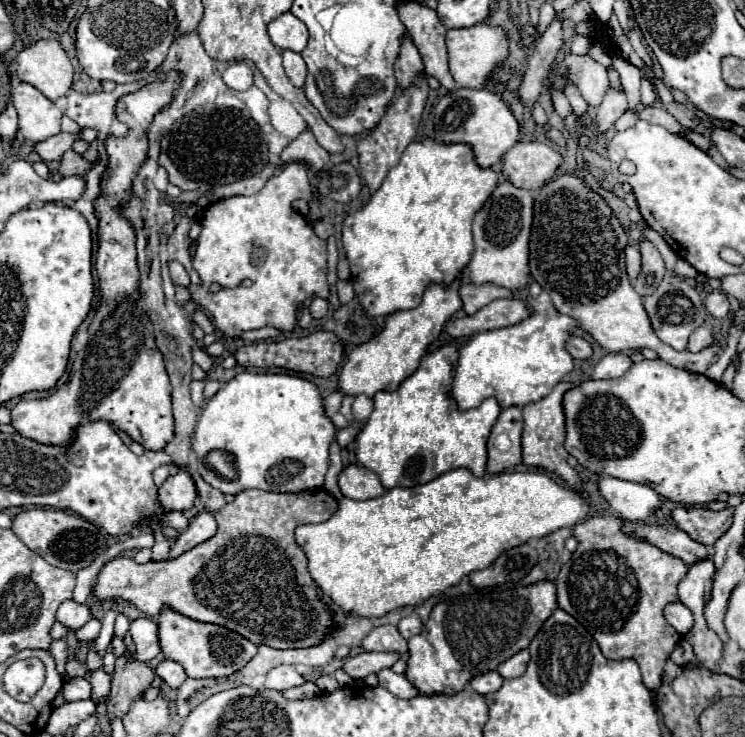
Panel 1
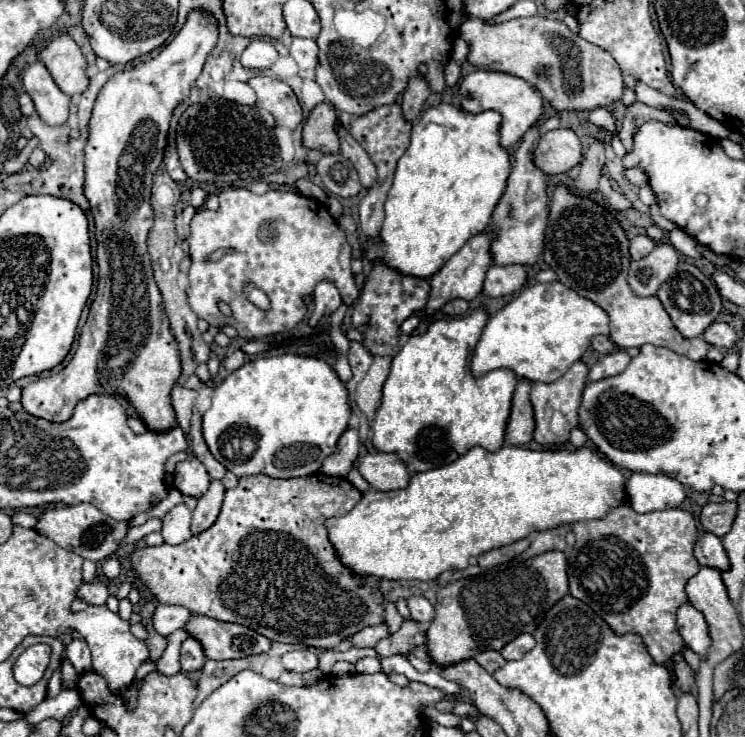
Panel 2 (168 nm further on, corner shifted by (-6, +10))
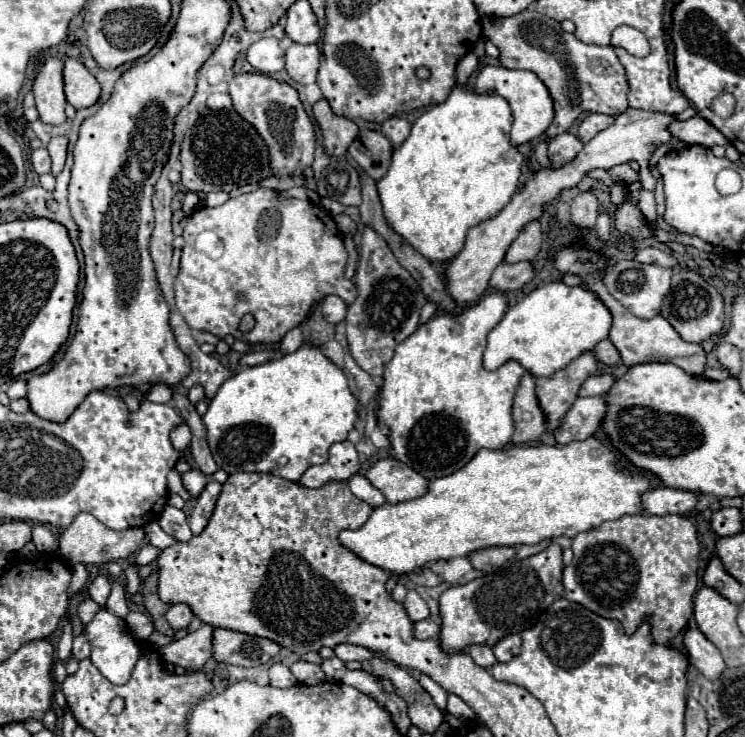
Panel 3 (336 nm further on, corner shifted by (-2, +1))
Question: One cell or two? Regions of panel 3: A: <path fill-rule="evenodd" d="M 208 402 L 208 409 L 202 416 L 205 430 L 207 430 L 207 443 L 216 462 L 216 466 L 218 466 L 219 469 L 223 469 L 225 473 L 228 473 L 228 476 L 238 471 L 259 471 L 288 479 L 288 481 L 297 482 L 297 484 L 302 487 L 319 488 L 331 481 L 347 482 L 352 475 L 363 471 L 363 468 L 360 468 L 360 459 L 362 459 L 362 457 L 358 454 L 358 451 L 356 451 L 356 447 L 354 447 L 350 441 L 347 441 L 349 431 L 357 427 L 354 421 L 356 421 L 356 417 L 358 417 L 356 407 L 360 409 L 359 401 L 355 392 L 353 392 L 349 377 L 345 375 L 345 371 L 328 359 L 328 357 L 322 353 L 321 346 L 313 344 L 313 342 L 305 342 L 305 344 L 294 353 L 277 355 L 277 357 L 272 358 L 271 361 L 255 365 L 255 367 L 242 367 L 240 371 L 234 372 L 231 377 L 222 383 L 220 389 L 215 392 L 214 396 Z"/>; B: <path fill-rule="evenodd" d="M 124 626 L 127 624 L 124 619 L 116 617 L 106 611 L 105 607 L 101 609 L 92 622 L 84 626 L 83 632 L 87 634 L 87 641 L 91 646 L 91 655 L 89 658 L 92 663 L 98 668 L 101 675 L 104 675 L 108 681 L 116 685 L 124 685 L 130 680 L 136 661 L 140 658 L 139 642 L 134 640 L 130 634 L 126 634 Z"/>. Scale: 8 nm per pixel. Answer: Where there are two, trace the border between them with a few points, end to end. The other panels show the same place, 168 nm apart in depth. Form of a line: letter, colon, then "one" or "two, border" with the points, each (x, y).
A: two, border (346, 440), (336, 441), (328, 449), (327, 458), (318, 465), (310, 466), (296, 481)
B: one

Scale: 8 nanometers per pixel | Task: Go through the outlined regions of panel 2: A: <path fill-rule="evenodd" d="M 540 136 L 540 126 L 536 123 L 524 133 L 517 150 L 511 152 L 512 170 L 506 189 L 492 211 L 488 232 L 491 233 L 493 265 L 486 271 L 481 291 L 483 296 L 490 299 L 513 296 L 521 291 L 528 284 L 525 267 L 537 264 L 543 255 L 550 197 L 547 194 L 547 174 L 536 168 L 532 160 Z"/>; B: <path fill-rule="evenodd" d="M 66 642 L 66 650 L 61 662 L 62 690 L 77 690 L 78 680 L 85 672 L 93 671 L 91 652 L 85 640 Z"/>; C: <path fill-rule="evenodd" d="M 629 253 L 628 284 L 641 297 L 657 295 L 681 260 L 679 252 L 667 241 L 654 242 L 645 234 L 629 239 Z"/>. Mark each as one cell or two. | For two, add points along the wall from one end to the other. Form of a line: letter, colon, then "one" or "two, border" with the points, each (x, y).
A: two, border (493, 265), (518, 263), (525, 266)
B: two, border (64, 657), (72, 666), (81, 675)
C: two, border (657, 242), (644, 257), (631, 261)

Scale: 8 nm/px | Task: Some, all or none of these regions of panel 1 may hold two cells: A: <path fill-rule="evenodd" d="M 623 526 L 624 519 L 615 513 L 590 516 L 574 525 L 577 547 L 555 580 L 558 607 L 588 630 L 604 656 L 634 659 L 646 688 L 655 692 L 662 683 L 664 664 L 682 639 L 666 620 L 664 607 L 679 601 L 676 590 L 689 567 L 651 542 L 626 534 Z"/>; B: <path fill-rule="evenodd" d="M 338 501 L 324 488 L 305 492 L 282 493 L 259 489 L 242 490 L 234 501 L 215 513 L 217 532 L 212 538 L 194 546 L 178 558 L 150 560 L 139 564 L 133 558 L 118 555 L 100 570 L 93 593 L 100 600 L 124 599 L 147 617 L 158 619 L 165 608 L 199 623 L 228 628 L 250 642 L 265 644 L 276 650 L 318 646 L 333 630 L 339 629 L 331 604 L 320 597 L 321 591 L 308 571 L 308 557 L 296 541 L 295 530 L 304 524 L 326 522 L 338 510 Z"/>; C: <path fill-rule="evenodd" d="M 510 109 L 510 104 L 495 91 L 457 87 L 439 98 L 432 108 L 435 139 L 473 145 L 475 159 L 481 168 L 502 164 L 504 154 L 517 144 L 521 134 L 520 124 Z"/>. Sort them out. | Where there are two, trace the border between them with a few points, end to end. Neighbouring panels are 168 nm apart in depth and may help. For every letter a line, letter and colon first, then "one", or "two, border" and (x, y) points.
A: one
B: one
C: one

